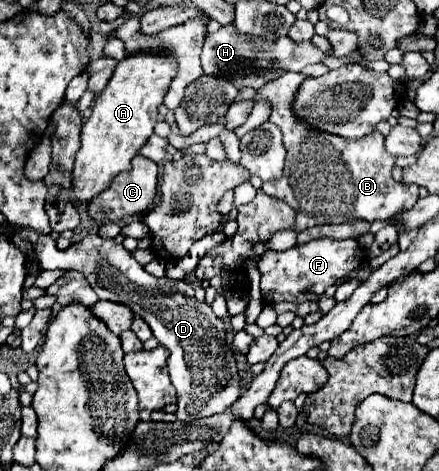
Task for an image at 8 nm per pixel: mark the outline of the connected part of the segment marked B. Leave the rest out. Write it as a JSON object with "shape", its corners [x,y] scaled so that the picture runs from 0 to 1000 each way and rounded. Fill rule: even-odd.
{"shape":[[[658,153],[640,166],[604,178],[581,212],[613,212],[622,221],[617,255],[645,280],[645,306],[654,314],[654,340],[645,374],[636,382],[599,386],[599,408],[626,416],[667,446],[677,446],[672,488],[722,476],[781,476],[800,467],[882,467],[918,446],[936,446],[954,420],[954,395],[923,395],[891,378],[891,357],[900,352],[900,331],[891,331],[872,310],[872,285],[845,280],[818,297],[795,297],[768,285],[718,276],[667,234],[681,183],[699,170],[686,153]]]}

